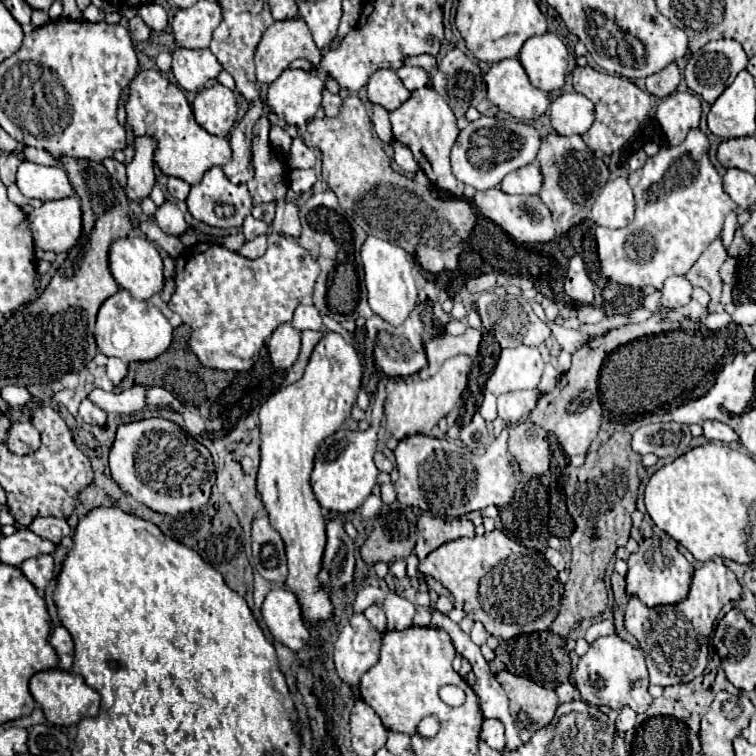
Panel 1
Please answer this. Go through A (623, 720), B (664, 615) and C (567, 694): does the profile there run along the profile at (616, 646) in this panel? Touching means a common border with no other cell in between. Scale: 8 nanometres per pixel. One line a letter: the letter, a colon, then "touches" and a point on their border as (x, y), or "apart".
A: touches (629, 706)
B: touches (645, 664)
C: touches (575, 687)

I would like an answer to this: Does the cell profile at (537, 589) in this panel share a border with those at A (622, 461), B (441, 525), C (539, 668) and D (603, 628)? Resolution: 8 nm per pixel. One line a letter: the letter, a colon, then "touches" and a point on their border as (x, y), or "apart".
A: touches (559, 607)
B: touches (446, 543)
C: touches (525, 633)
D: apart

